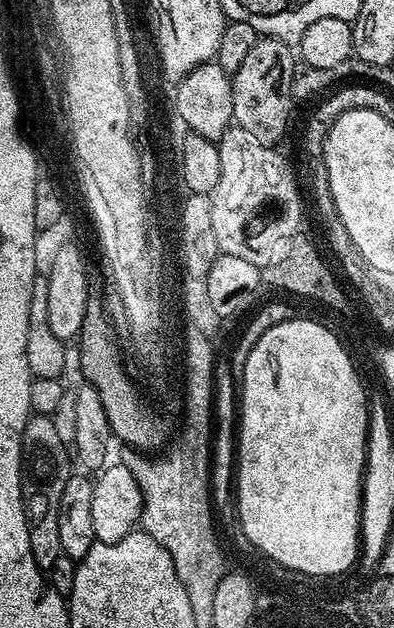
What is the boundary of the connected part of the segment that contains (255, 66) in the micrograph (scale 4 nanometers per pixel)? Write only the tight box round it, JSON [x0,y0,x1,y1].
[232,37,297,146]

